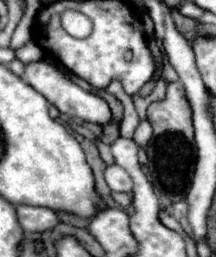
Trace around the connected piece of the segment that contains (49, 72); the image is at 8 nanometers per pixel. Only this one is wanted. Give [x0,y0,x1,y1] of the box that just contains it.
[22,60,112,124]

